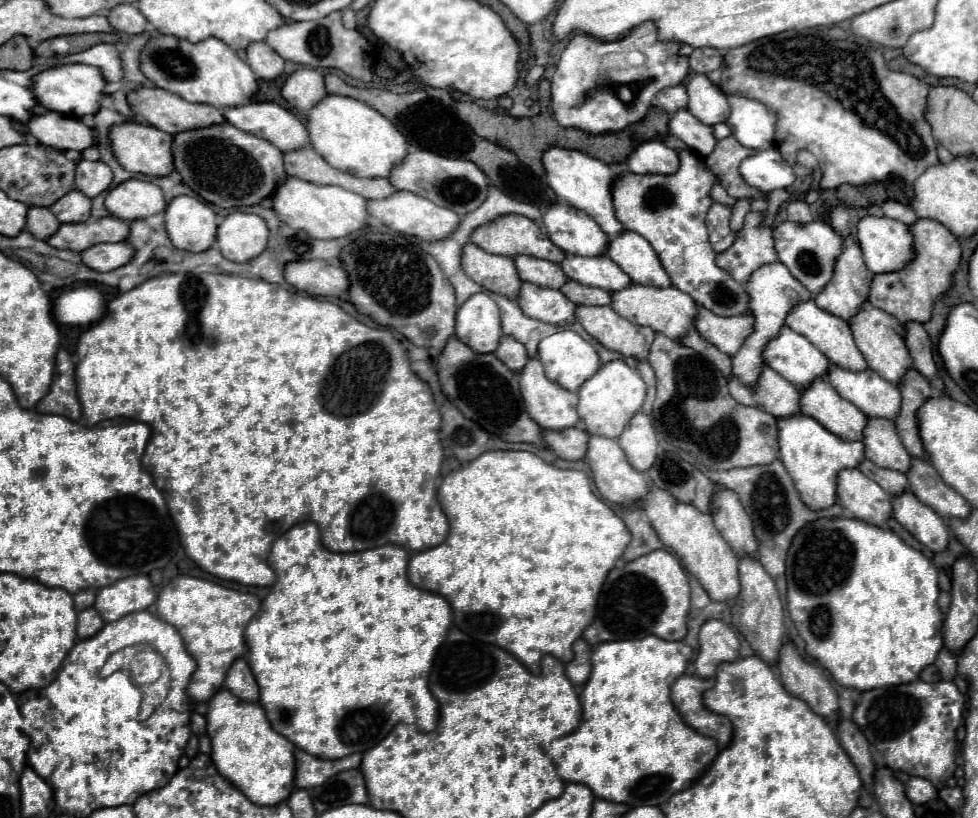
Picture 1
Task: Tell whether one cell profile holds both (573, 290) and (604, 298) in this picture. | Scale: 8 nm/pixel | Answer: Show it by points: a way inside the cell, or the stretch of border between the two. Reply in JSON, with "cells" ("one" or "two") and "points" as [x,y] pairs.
{"cells":"one","points":[[589,298]]}

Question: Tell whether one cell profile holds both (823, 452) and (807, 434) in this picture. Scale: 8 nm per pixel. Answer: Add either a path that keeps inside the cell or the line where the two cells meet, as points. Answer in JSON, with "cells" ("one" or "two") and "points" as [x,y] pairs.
{"cells":"one","points":[[815,429]]}

